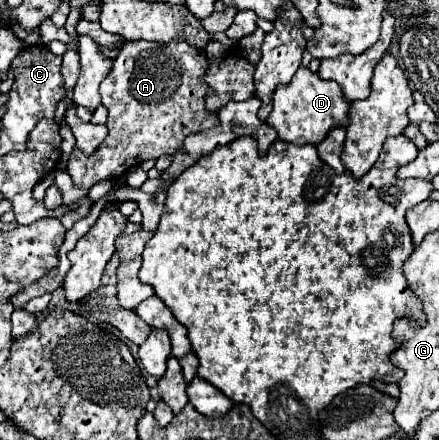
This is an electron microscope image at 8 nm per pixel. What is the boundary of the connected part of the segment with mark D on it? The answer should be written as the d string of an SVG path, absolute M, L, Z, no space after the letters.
M301 67L289 85L279 85L273 93L273 111L267 123L277 131L279 139L295 145L317 145L331 127L347 125L349 103L341 93L341 87L335 81L325 81L309 67Z

